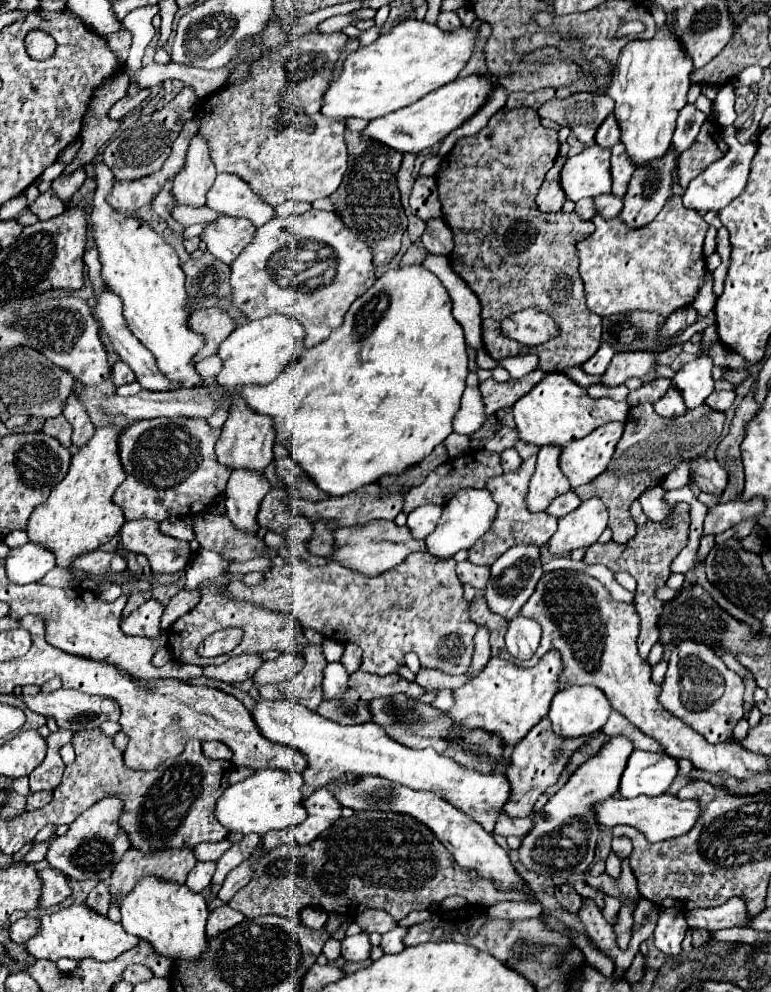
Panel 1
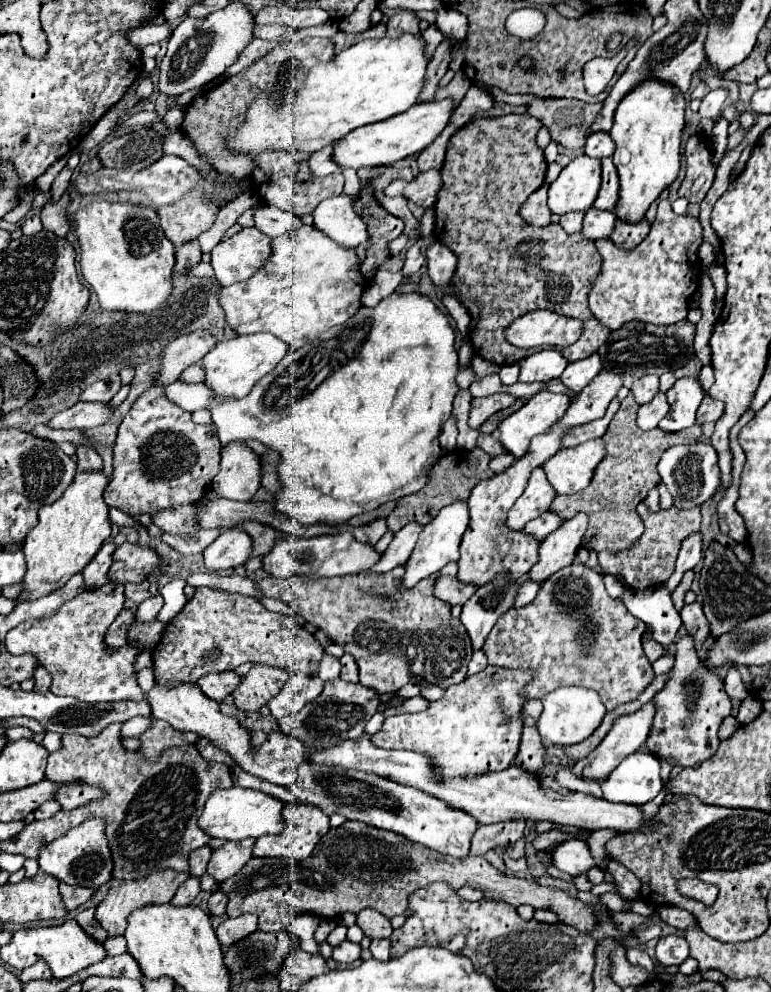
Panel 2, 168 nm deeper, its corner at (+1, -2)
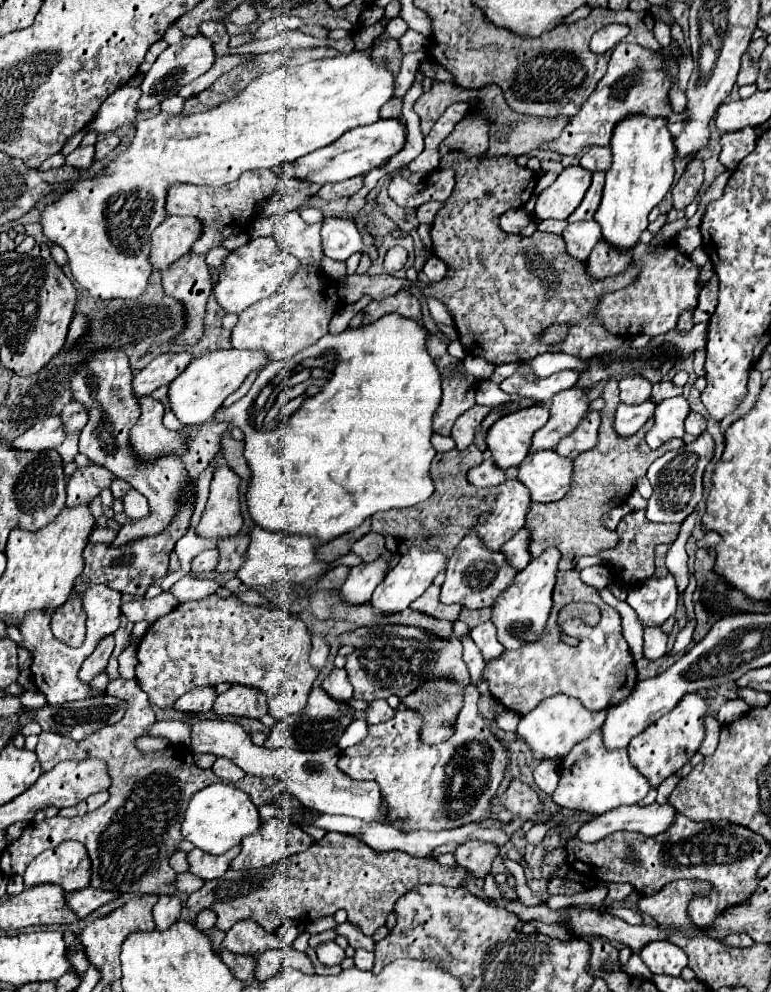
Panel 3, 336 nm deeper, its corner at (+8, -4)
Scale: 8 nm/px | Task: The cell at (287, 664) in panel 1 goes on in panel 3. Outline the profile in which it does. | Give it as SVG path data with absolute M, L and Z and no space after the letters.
M233 685L229 691L217 695L213 711L217 715L235 715L235 717L253 715L251 719L261 719L267 713L267 701L263 693L259 693L257 689Z

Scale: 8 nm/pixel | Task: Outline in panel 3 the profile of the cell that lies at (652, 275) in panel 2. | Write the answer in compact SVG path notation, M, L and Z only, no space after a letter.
M637 243L633 255L635 263L641 267L639 279L621 291L603 295L597 307L597 317L603 321L609 333L623 337L639 333L655 337L667 333L675 329L677 319L683 311L695 309L697 305L697 295L701 291L699 267L673 243L661 245L655 253L647 253L647 245Z

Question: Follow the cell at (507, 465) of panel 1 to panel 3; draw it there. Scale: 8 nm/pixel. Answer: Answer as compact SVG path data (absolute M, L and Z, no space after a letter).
M485 459L481 465L467 471L467 479L475 487L495 487L505 483L505 473L491 459Z

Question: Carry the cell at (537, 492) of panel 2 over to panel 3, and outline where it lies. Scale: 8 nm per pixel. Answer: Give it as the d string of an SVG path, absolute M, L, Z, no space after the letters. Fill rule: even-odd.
M469 445L465 451L453 449L447 453L437 453L431 465L435 493L427 501L407 509L381 511L371 517L371 531L385 537L387 549L393 555L405 555L409 547L423 547L423 551L437 549L451 557L453 549L471 529L479 535L479 539L483 539L483 545L489 551L499 551L501 545L525 525L527 507L531 503L527 487L523 487L517 479L509 479L505 485L499 487L477 489L467 481L467 471L473 465L473 461L469 459L473 457L473 453L481 453L477 445ZM481 515L487 515L483 523Z

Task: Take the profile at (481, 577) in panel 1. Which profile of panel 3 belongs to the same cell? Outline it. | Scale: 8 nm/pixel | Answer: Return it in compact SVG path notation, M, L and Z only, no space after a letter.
M431 585L417 601L411 603L411 607L415 611L423 611L425 615L431 615L435 619L447 619L447 621L455 621L461 611L461 605L443 605L439 601L439 587L437 585Z

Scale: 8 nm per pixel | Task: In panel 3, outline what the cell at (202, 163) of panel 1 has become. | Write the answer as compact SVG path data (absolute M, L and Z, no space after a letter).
M167 217L151 235L151 265L155 271L167 269L189 253L201 233L201 223L193 217Z

